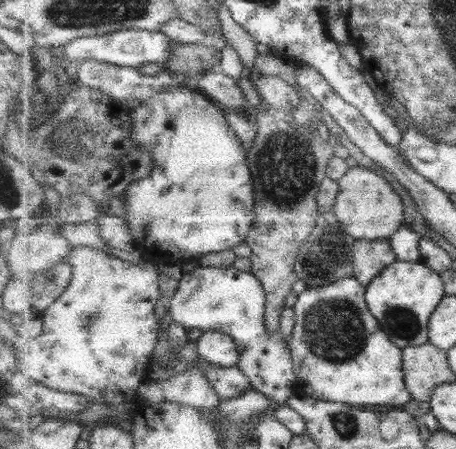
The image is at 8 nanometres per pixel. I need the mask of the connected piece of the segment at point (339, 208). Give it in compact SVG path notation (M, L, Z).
M356 166L337 183L341 185L341 193L337 197L334 214L344 232L356 241L390 239L404 226L401 197L393 191L391 183L375 171Z

